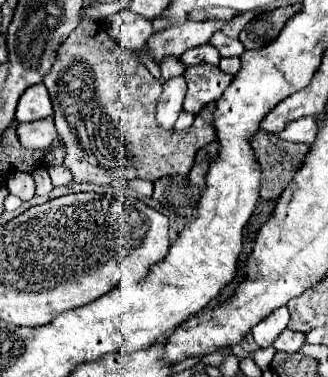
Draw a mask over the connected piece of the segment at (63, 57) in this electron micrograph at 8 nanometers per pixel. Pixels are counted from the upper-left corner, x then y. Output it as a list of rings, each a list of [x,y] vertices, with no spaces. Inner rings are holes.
[[[82,20],[78,28],[68,36],[68,40],[58,50],[58,60],[54,62],[52,70],[44,76],[44,84],[50,92],[52,106],[54,106],[54,122],[58,128],[58,136],[64,142],[66,156],[64,166],[74,174],[76,182],[94,182],[94,184],[108,184],[114,178],[142,178],[156,182],[162,176],[186,176],[194,164],[196,152],[216,140],[216,128],[212,126],[212,114],[216,104],[208,104],[202,112],[196,114],[194,124],[186,132],[164,130],[154,120],[158,92],[162,90],[160,82],[140,64],[136,58],[126,52],[114,38],[106,34],[100,22]],[[134,80],[134,100],[130,108],[130,100],[120,102],[120,94],[130,94],[132,98],[132,82]]]

